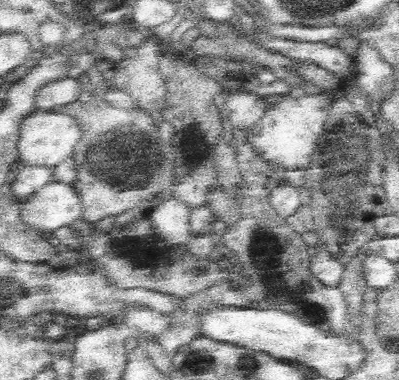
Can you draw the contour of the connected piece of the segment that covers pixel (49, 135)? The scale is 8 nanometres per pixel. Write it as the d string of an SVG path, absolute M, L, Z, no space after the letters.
M32 111L20 125L20 137L18 137L18 165L34 165L34 167L58 167L68 157L72 157L72 151L76 147L76 141L80 139L80 125L74 117L66 113L56 111Z

